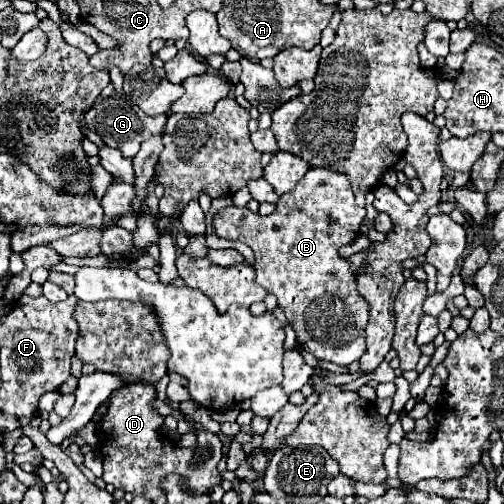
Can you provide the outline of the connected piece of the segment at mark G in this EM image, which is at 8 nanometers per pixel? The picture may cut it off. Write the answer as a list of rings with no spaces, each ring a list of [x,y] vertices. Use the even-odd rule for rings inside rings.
[[[108,97],[108,99],[98,99],[94,103],[94,107],[90,107],[90,111],[86,111],[84,121],[86,121],[86,127],[96,131],[108,147],[114,147],[114,149],[122,151],[124,157],[134,157],[138,153],[142,141],[162,133],[162,129],[166,125],[166,115],[150,117],[150,115],[142,113],[138,109],[138,105],[134,105],[130,101],[124,101],[122,97]]]

